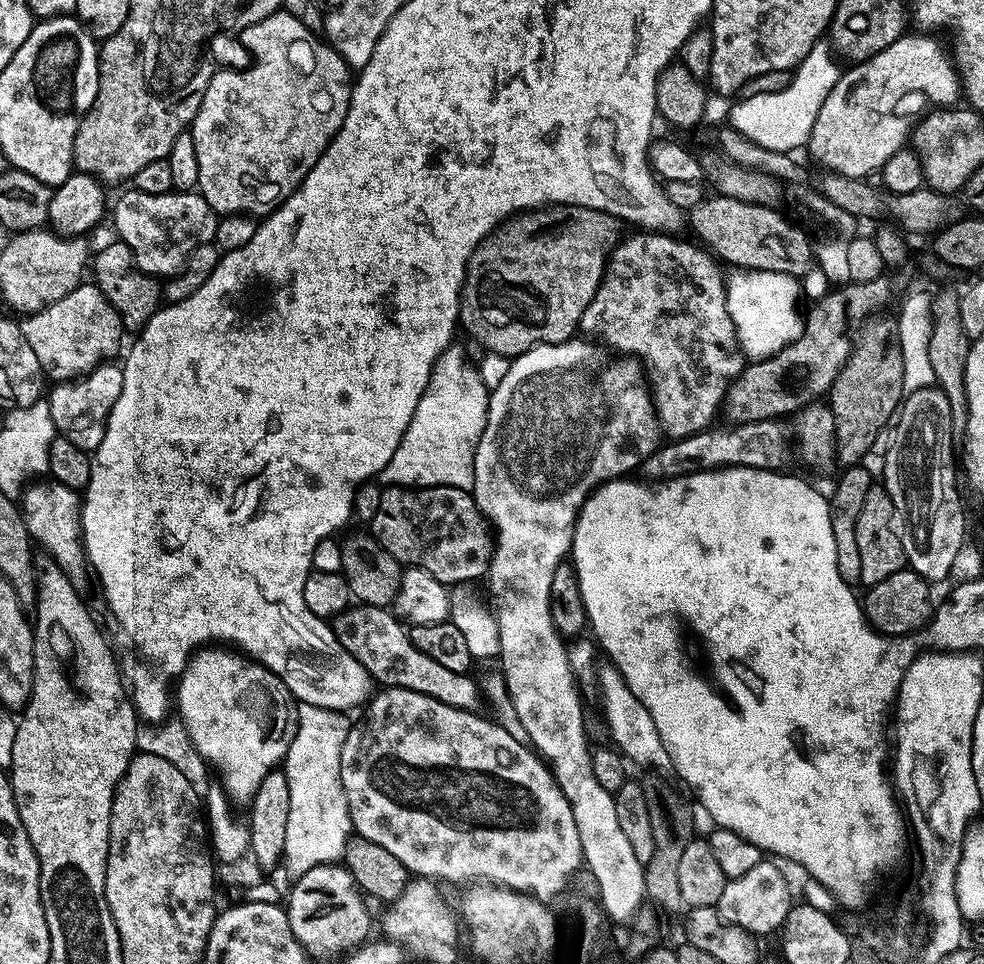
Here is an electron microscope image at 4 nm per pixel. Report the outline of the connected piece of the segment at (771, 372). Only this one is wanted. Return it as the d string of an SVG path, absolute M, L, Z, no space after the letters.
M881 278L849 283L819 297L809 312L807 309L804 333L793 344L770 358L749 363L739 372L724 396L723 415L725 412L736 426L763 420L779 421L784 418L780 416L791 417L831 392L834 378L838 378L846 358L852 353L853 337L850 332L848 336L848 320L860 322L869 314L881 311L879 308L888 300L886 281Z

